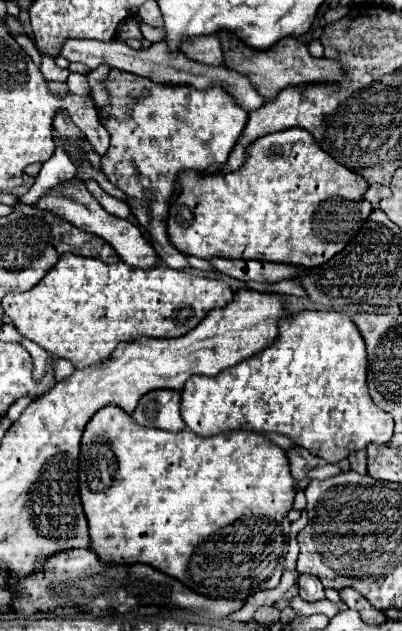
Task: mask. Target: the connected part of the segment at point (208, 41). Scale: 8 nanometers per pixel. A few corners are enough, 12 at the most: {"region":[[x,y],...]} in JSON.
{"region":[[217,36],[193,38],[181,46],[191,60],[223,66]]}

